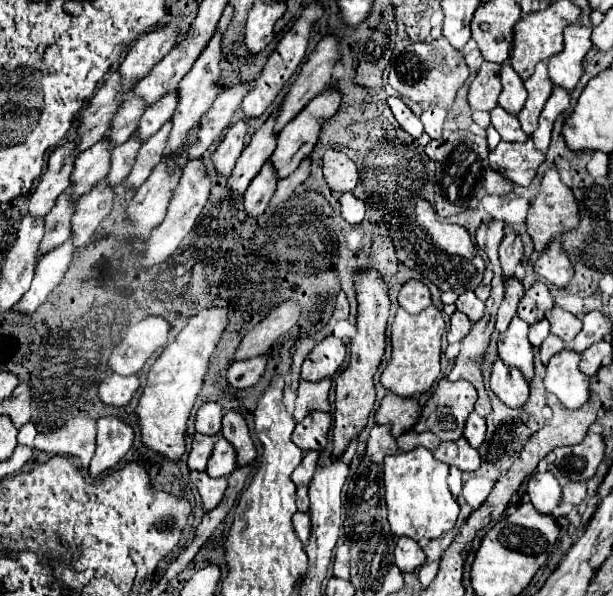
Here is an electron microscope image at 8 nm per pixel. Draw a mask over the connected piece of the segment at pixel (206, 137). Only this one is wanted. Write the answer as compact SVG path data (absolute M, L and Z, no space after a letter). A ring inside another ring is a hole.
M254 80L244 82L244 84L236 84L236 86L230 86L218 94L212 108L200 120L198 144L190 148L190 154L188 154L190 160L200 158L210 148L210 144L230 126L234 112L240 108L242 96L246 96L246 92L250 92L252 84L254 84Z

